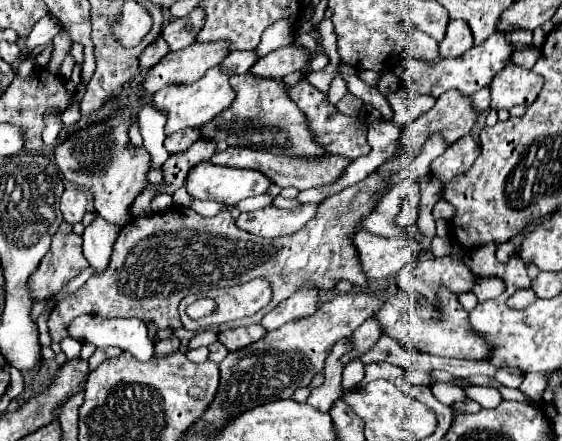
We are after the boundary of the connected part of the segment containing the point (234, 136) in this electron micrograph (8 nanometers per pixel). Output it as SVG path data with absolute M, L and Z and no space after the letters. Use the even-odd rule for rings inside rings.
M242 74L230 76L230 86L236 92L236 98L228 106L228 110L222 110L216 118L200 126L200 138L226 142L234 148L260 148L264 152L280 156L326 154L324 148L312 140L306 118L288 98L288 86L282 80L262 80L252 78L252 74Z

